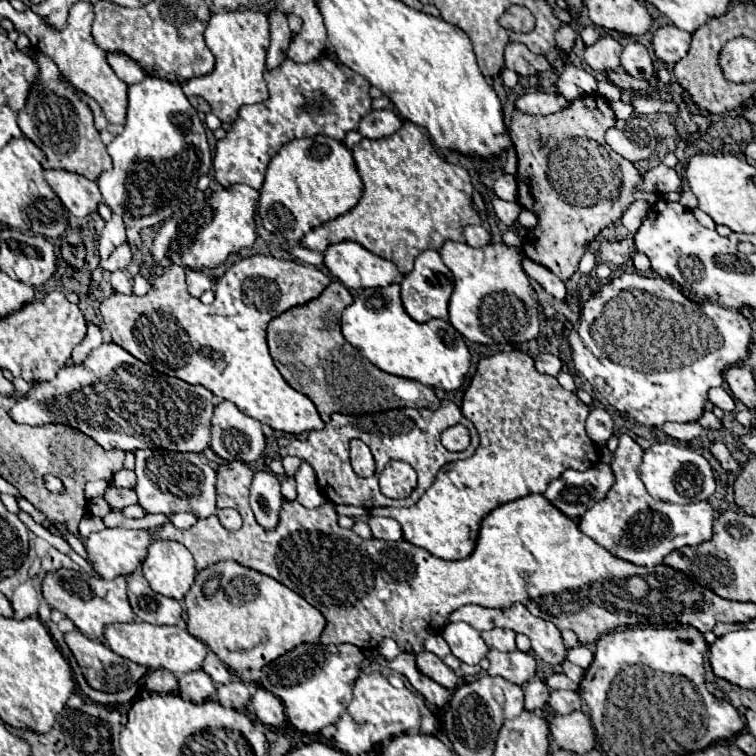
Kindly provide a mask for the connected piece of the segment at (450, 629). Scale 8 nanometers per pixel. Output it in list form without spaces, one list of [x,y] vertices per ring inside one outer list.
[[[447,622],[441,636],[449,644],[451,654],[465,664],[479,664],[479,660],[489,652],[481,634],[465,622]]]

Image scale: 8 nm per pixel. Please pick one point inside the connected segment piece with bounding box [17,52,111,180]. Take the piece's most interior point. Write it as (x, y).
(56, 119)

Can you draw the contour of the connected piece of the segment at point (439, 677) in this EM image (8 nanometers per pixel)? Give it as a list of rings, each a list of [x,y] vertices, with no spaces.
[[[425,650],[419,652],[419,654],[415,656],[415,664],[417,664],[417,670],[419,670],[421,674],[429,676],[431,680],[439,682],[441,686],[445,686],[445,688],[449,688],[449,690],[453,690],[453,688],[457,686],[457,682],[459,682],[459,674],[453,672],[449,666],[445,666],[443,660],[437,658],[437,656],[431,654],[431,652],[425,652]]]

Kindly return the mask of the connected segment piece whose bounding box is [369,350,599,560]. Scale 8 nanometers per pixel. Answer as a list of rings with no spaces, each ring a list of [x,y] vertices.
[[[513,350],[499,352],[489,358],[481,358],[477,372],[473,374],[469,388],[465,390],[461,412],[469,418],[481,438],[479,448],[467,460],[455,460],[445,464],[429,490],[419,498],[413,508],[373,508],[373,516],[391,516],[397,520],[405,532],[405,540],[425,548],[437,558],[459,560],[467,558],[475,548],[475,538],[479,532],[479,522],[497,506],[523,498],[527,494],[545,492],[547,484],[561,476],[567,468],[585,471],[591,468],[599,456],[597,446],[585,432],[585,420],[589,416],[589,406],[583,404],[575,392],[561,388],[557,378],[539,374],[533,366],[533,358]]]

